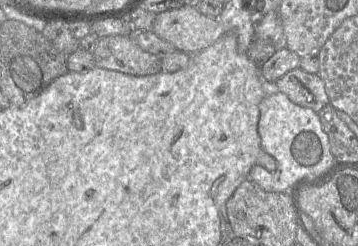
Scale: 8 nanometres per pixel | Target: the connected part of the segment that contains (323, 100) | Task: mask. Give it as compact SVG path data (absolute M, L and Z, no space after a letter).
M295 68L277 79L275 85L291 102L316 113L329 104L324 82L316 73Z

